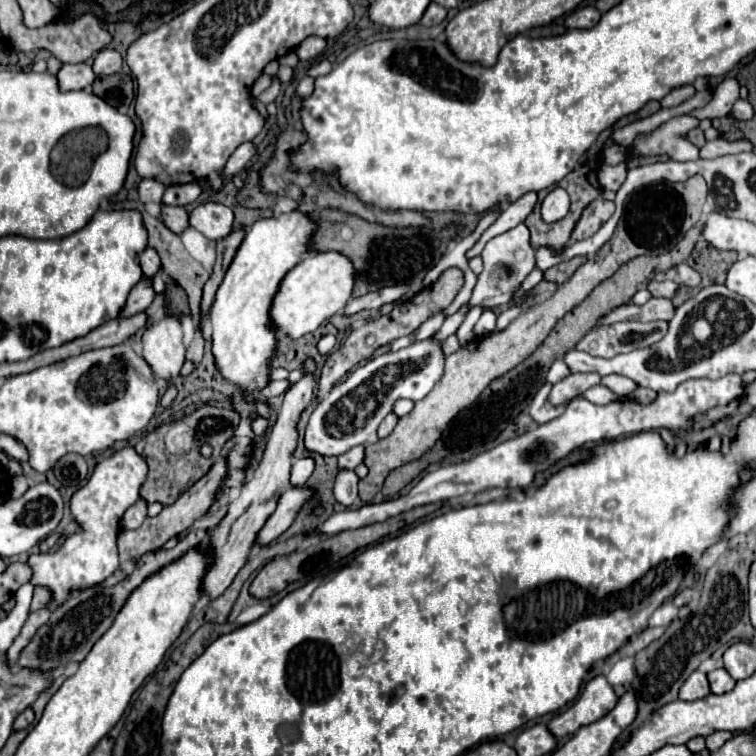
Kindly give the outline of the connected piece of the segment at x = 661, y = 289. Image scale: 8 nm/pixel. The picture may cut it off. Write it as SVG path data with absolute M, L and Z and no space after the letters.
M667 280L667 282L649 282L647 290L653 294L653 296L663 296L663 298L673 298L675 290L677 290L677 284Z

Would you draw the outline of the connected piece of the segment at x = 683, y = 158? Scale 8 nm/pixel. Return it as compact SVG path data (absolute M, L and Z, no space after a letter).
M677 116L651 132L637 134L633 140L633 151L628 155L661 156L666 154L675 162L687 162L699 158L699 148L693 146L685 136L689 130L697 128L699 120L693 116Z

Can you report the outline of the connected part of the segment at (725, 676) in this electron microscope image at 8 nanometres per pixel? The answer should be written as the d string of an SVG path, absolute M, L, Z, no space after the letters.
M717 668L717 670L709 672L707 678L709 678L713 694L725 694L735 686L735 680L729 676L729 672L725 668Z

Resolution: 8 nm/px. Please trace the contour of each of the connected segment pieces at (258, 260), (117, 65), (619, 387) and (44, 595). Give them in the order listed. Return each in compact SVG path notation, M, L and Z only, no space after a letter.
M299 208L285 212L279 218L255 222L245 234L243 244L217 290L209 314L213 324L213 354L223 378L241 386L247 402L253 402L255 390L269 382L269 360L275 352L275 330L269 324L271 300L283 276L303 254L307 254L313 232L315 222Z
M103 48L95 56L93 70L95 70L95 74L115 74L115 72L121 72L121 64L123 64L123 58L117 50Z
M619 374L603 376L601 384L605 384L607 388L611 388L611 390L613 390L617 396L621 396L621 398L627 398L627 396L637 388L637 384L635 384L633 380L625 378L625 376L619 376Z
M37 586L35 588L35 596L33 596L33 604L31 604L31 610L39 610L43 608L47 602L51 600L51 592L43 586Z

